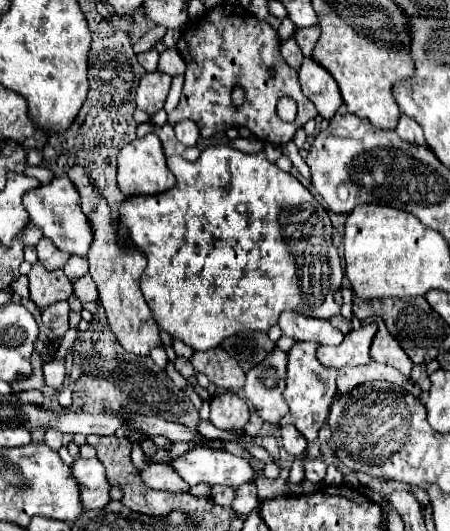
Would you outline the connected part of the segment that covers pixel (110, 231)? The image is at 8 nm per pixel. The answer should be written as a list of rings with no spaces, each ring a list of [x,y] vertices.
[[[75,165],[67,171],[67,177],[71,179],[71,183],[75,185],[75,189],[81,195],[81,207],[83,213],[87,215],[95,239],[93,239],[93,247],[89,249],[89,273],[93,277],[93,281],[97,283],[99,289],[99,301],[107,313],[107,321],[111,331],[115,333],[117,341],[121,343],[121,347],[129,353],[135,355],[147,355],[153,347],[159,347],[159,325],[155,323],[149,305],[145,303],[141,289],[139,289],[139,279],[145,271],[147,259],[143,255],[143,251],[139,251],[137,247],[121,247],[119,245],[119,235],[117,235],[117,223],[111,221],[111,209],[109,203],[103,199],[103,195],[99,193],[99,189],[93,185],[89,173],[81,167]]]

